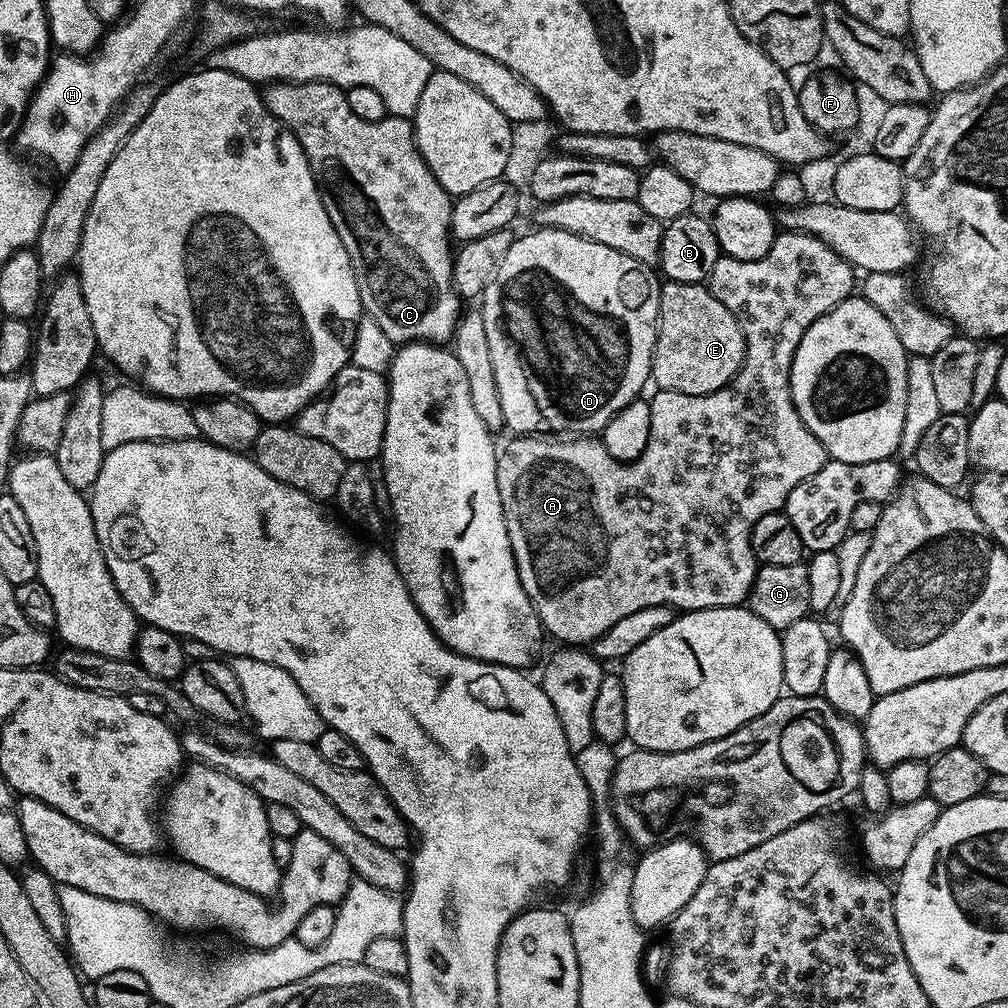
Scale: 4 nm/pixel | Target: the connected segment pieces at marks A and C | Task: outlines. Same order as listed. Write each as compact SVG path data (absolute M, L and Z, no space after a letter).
M781 231L768 253L757 260L739 260L721 254L718 262L714 262L714 270L706 284L712 289L714 298L718 298L718 302L722 302L722 306L726 306L726 310L736 316L744 335L744 365L736 371L736 377L726 387L705 396L657 391L657 396L651 397L650 400L652 433L646 442L646 450L642 450L642 454L629 464L615 460L600 438L545 438L540 434L520 434L512 438L505 448L503 445L499 449L496 457L496 477L510 546L522 586L547 635L549 632L554 639L561 640L559 643L564 646L588 646L603 632L610 630L614 622L619 622L638 610L646 610L646 606L668 604L684 612L697 612L707 608L734 608L747 601L758 567L752 549L754 522L758 522L758 518L766 514L781 511L790 490L794 490L798 482L810 478L810 474L818 474L818 470L822 470L822 466L830 459L822 442L818 442L818 438L814 438L814 434L802 422L792 401L792 363L798 342L802 342L802 334L806 334L808 327L831 308L853 295L858 284L855 275L857 276L857 273L852 265L847 264L830 246L826 246L826 242L805 232Z
M311 80L309 84L273 82L263 89L262 95L268 111L285 128L290 129L296 135L306 154L312 177L316 180L316 187L319 188L320 197L326 206L326 214L330 214L330 222L334 222L334 230L338 230L338 238L342 238L342 246L346 246L346 254L350 254L350 262L356 275L356 285L360 291L360 303L366 316L373 319L396 346L417 342L443 345L445 342L451 341L456 323L459 322L462 315L462 301L460 295L456 293L456 287L452 285L454 252L453 249L448 249L454 200L438 182L438 178L434 178L434 174L428 169L424 159L420 157L420 151L416 148L413 121L403 116L389 114L378 122L362 122L362 118L358 118L358 114L354 114L354 110L350 110L345 89L339 88L337 84L325 84L323 80Z

